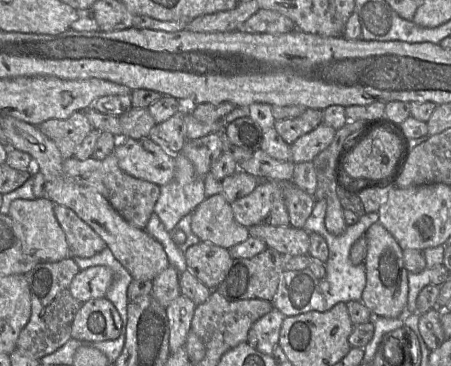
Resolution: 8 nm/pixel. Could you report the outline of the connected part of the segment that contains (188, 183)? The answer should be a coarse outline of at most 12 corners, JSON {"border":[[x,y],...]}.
{"border":[[182,152],[154,206],[170,232],[206,199],[204,177]]}

